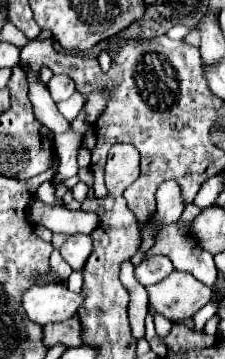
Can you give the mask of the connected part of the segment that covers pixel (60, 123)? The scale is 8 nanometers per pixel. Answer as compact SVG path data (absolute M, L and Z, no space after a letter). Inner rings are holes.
M19 62L19 66L23 68L25 76L27 76L27 84L29 84L29 100L31 100L31 106L33 106L33 112L35 112L35 118L47 126L55 136L59 136L61 132L65 132L69 128L69 122L59 114L55 102L51 100L49 96L49 90L47 90L47 84L43 84L39 80L39 76L27 68L23 62Z

